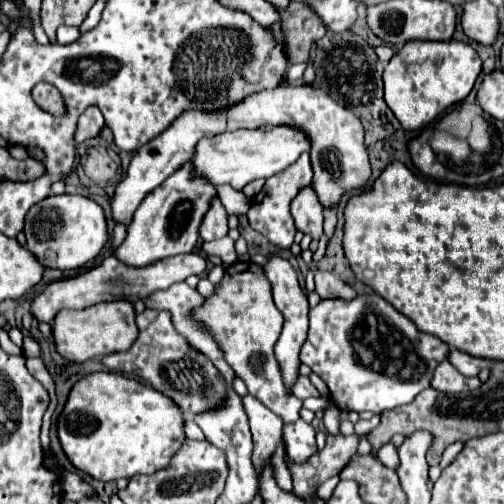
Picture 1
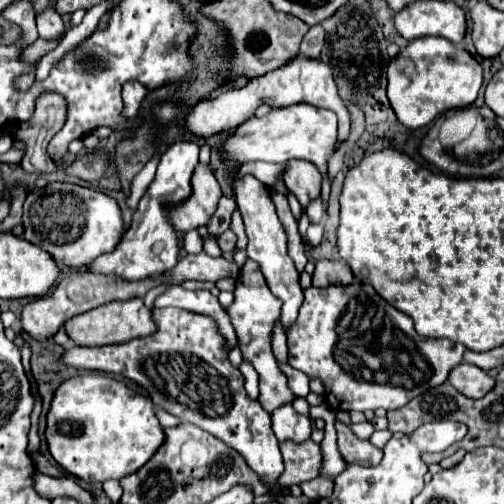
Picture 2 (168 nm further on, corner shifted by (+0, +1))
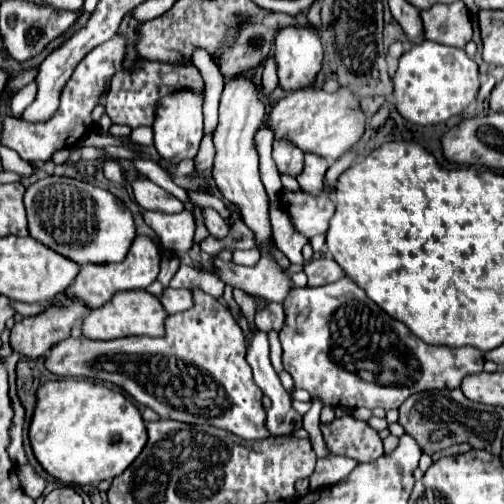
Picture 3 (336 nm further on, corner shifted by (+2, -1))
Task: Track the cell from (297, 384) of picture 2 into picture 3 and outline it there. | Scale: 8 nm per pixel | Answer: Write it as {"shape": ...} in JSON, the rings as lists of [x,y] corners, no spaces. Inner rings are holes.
{"shape":[[[270,332],[268,340],[270,340],[270,360],[272,360],[272,366],[274,366],[276,372],[282,372],[284,366],[282,366],[282,348],[280,348],[280,342],[278,342],[278,334]]]}

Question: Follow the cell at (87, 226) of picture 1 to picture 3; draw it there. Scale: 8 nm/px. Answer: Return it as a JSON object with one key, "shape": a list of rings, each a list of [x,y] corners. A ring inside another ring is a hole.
{"shape":[[[46,176],[34,182],[24,194],[24,206],[30,236],[80,266],[124,260],[136,236],[132,214],[122,200],[74,178]]]}

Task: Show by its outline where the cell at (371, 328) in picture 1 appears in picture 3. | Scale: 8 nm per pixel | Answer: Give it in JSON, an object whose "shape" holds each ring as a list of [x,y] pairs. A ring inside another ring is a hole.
{"shape":[[[348,276],[332,284],[318,288],[292,288],[286,296],[284,312],[286,322],[280,330],[282,342],[282,362],[284,370],[294,378],[296,388],[304,388],[318,396],[326,406],[332,408],[398,408],[406,398],[416,392],[436,390],[436,388],[458,388],[466,374],[476,374],[484,366],[482,352],[476,348],[446,348],[428,346],[418,336],[412,336],[408,328],[388,316],[380,306],[376,306],[366,292],[356,286]]]}

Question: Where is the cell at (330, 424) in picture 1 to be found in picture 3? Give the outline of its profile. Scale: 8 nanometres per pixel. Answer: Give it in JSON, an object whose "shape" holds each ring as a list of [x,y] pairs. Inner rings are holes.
{"shape":[[[342,416],[334,418],[330,424],[320,428],[328,450],[334,454],[348,456],[356,462],[372,462],[384,454],[378,432],[372,430],[362,420],[354,420],[352,416]]]}

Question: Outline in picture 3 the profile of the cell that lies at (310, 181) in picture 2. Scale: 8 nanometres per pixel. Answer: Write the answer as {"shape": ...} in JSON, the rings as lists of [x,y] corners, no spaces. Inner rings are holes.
{"shape":[[[276,140],[272,156],[280,174],[288,174],[292,178],[298,178],[302,174],[304,154],[298,148],[292,148],[292,144],[284,144],[284,140]]]}

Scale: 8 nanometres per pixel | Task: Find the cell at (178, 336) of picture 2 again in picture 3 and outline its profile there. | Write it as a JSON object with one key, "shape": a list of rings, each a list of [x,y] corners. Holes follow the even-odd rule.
{"shape":[[[202,290],[194,292],[194,308],[168,316],[164,320],[166,334],[160,338],[150,336],[128,336],[118,340],[88,340],[80,338],[66,338],[58,342],[50,356],[46,358],[46,368],[62,378],[92,378],[92,380],[106,380],[122,390],[126,390],[138,404],[152,408],[160,418],[178,420],[186,424],[210,424],[214,428],[226,430],[242,440],[264,440],[270,436],[266,428],[266,410],[262,408],[262,392],[256,388],[252,380],[252,370],[246,362],[246,346],[244,346],[244,332],[230,316],[230,310],[218,302],[214,296],[208,296]]]}

